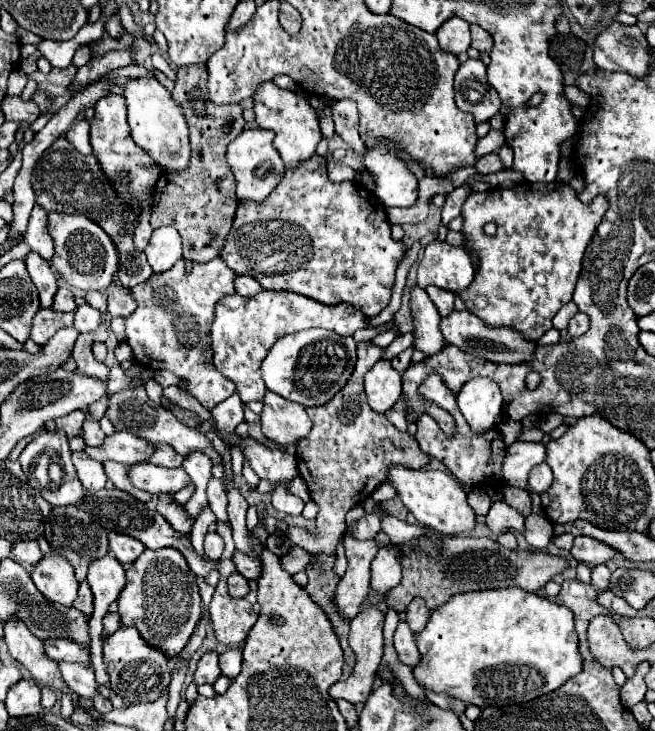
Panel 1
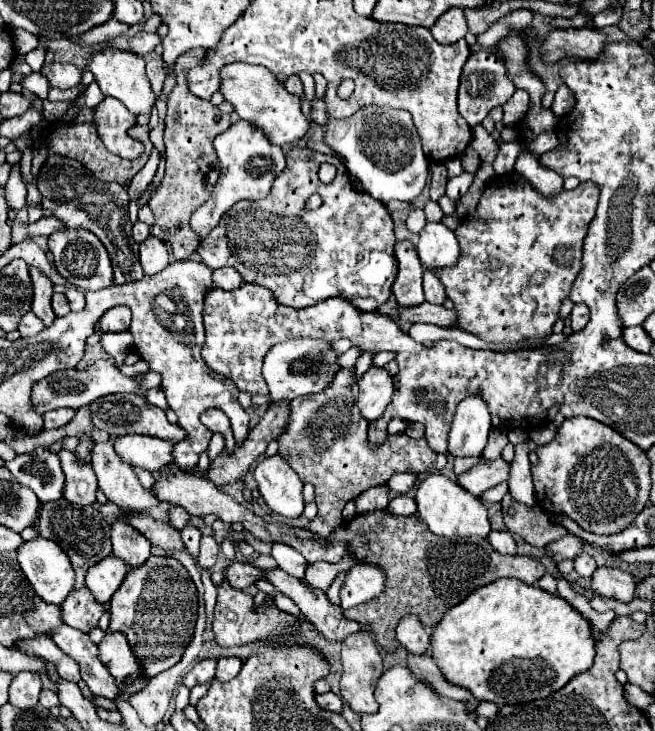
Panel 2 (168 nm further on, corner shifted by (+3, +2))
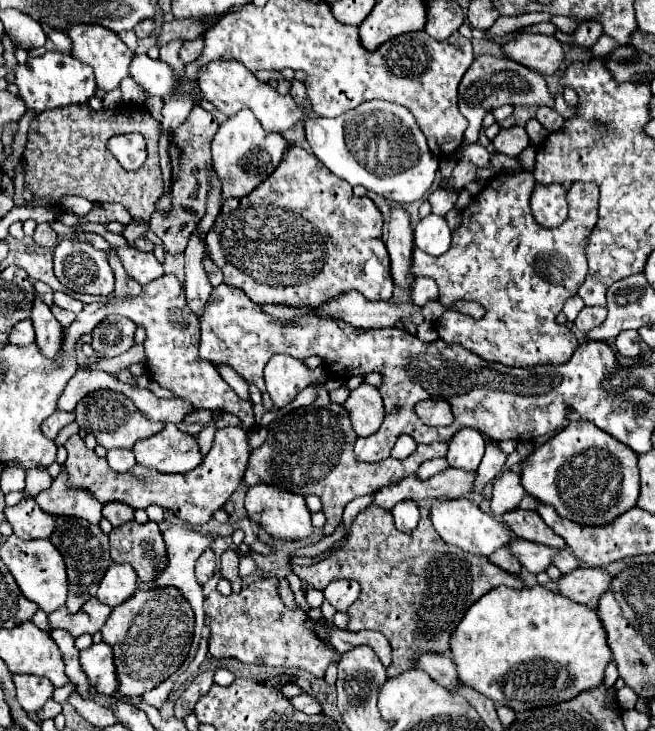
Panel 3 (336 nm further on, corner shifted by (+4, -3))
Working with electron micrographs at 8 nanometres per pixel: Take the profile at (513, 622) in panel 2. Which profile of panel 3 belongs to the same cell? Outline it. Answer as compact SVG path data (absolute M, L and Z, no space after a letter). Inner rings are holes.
M535 585L521 591L511 587L495 587L495 591L489 591L483 599L477 599L459 621L459 627L451 633L451 657L457 667L459 683L487 695L497 705L505 705L513 711L525 711L557 705L577 697L581 691L597 687L603 681L603 671L611 659L611 649L593 609Z

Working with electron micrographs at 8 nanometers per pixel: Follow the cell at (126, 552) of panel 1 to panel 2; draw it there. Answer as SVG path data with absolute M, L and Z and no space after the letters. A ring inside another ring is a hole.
M114 520L112 524L112 546L114 556L122 558L130 568L142 566L152 554L152 544L134 526L122 520Z

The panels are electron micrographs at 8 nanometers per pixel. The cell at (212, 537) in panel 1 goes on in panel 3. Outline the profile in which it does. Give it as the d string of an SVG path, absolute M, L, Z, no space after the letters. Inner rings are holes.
M207 549L197 559L197 565L195 565L195 577L197 577L197 581L203 585L207 579L213 577L215 569L217 569L217 555L213 553L213 549Z

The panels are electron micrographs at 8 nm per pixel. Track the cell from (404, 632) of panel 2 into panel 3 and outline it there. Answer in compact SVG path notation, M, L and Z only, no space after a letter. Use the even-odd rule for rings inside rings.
M427 651L415 659L415 669L425 671L431 679L435 679L439 685L453 689L459 685L457 675L455 675L455 663L449 655L437 655L433 651Z

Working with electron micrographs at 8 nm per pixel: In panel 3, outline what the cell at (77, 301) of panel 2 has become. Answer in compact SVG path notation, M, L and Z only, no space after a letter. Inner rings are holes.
M55 293L55 303L67 311L73 311L73 313L79 313L83 309L83 303L65 295L65 293Z

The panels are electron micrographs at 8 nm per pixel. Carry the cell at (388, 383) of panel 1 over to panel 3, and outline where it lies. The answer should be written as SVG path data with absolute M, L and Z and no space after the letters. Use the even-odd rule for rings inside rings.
M361 383L353 389L343 407L349 411L353 429L359 437L375 433L383 423L383 397L379 389L369 383Z

